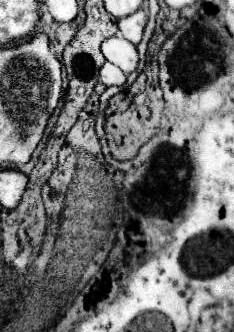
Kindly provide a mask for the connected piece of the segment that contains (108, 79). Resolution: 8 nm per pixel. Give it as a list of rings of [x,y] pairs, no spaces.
[[[106,61],[104,65],[102,65],[102,69],[100,69],[100,83],[104,83],[104,85],[124,85],[126,83],[126,73],[124,71],[120,71],[114,63],[110,63],[110,61]]]

